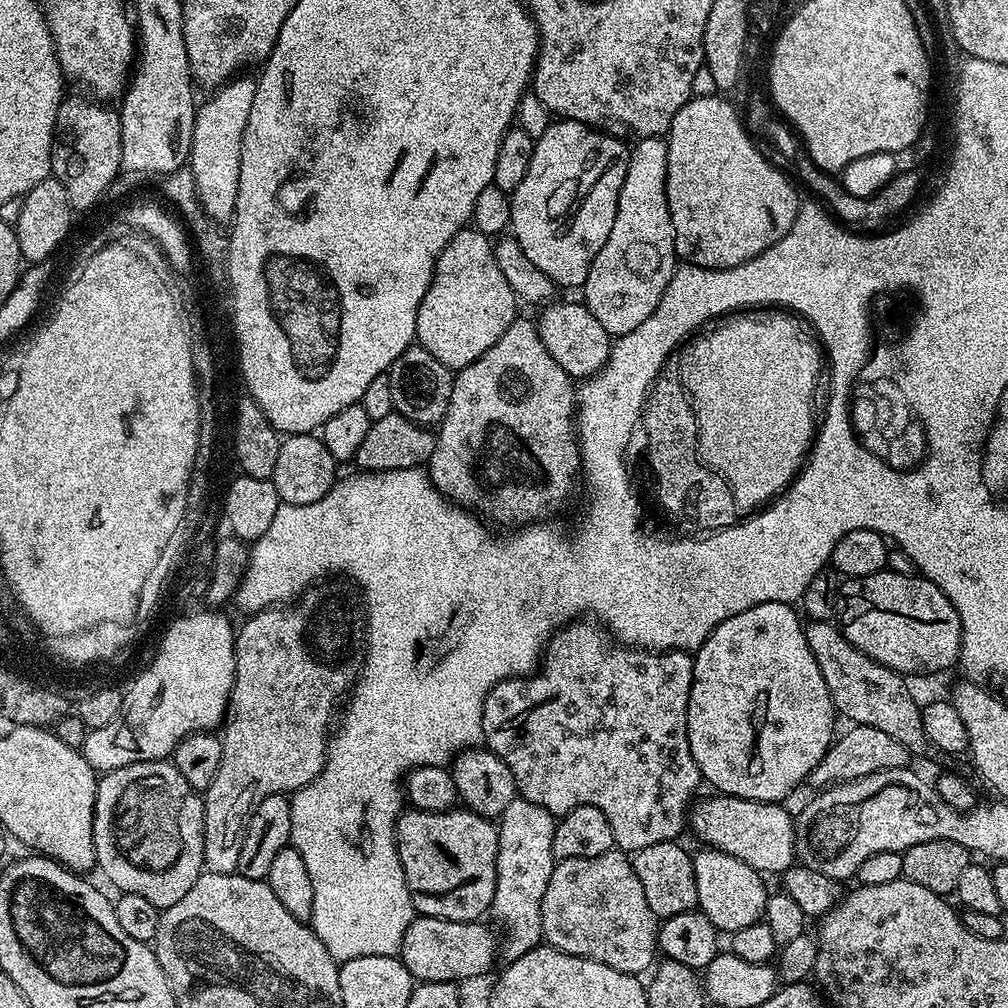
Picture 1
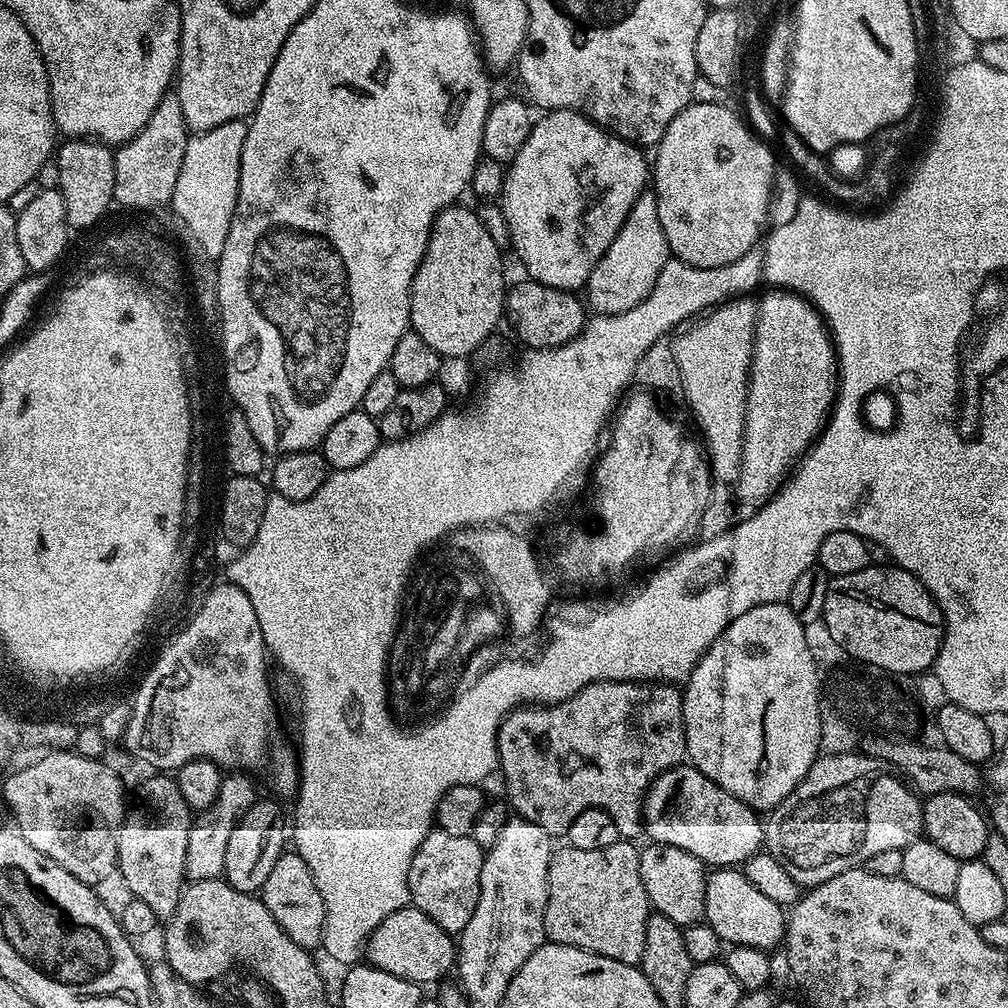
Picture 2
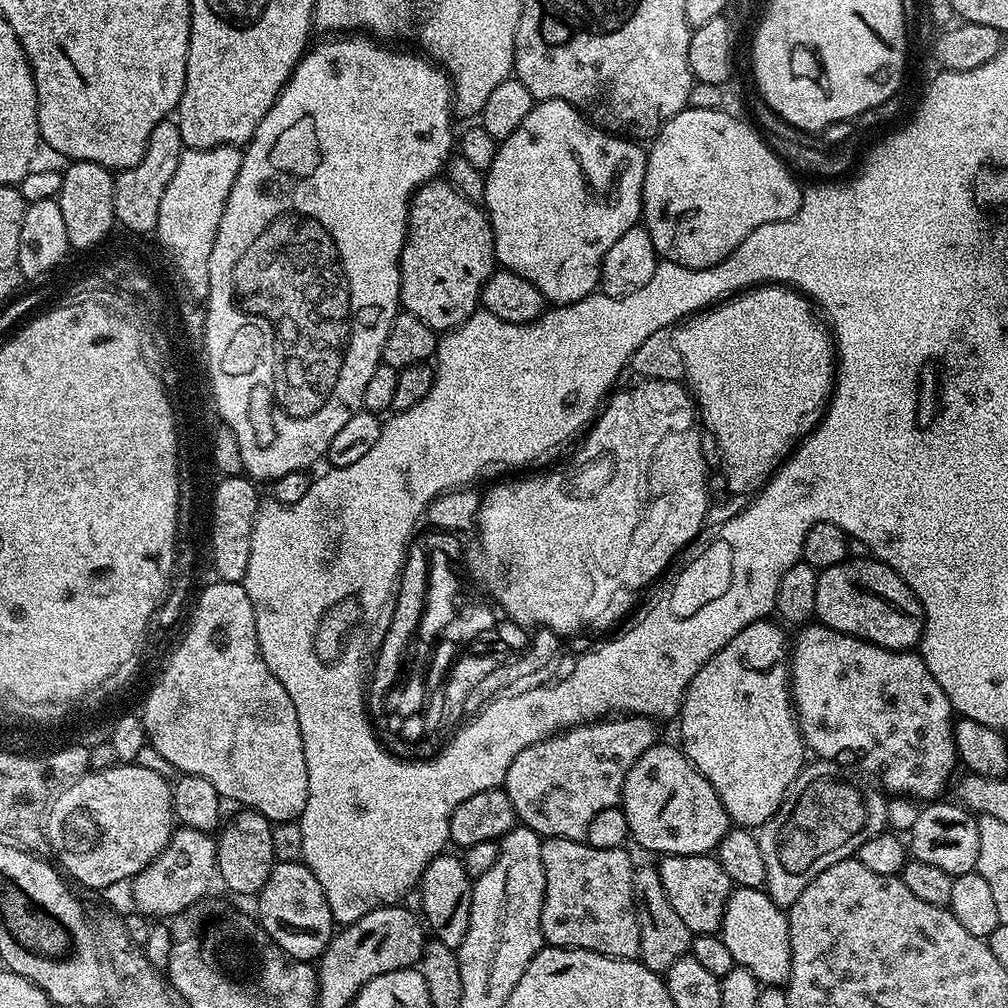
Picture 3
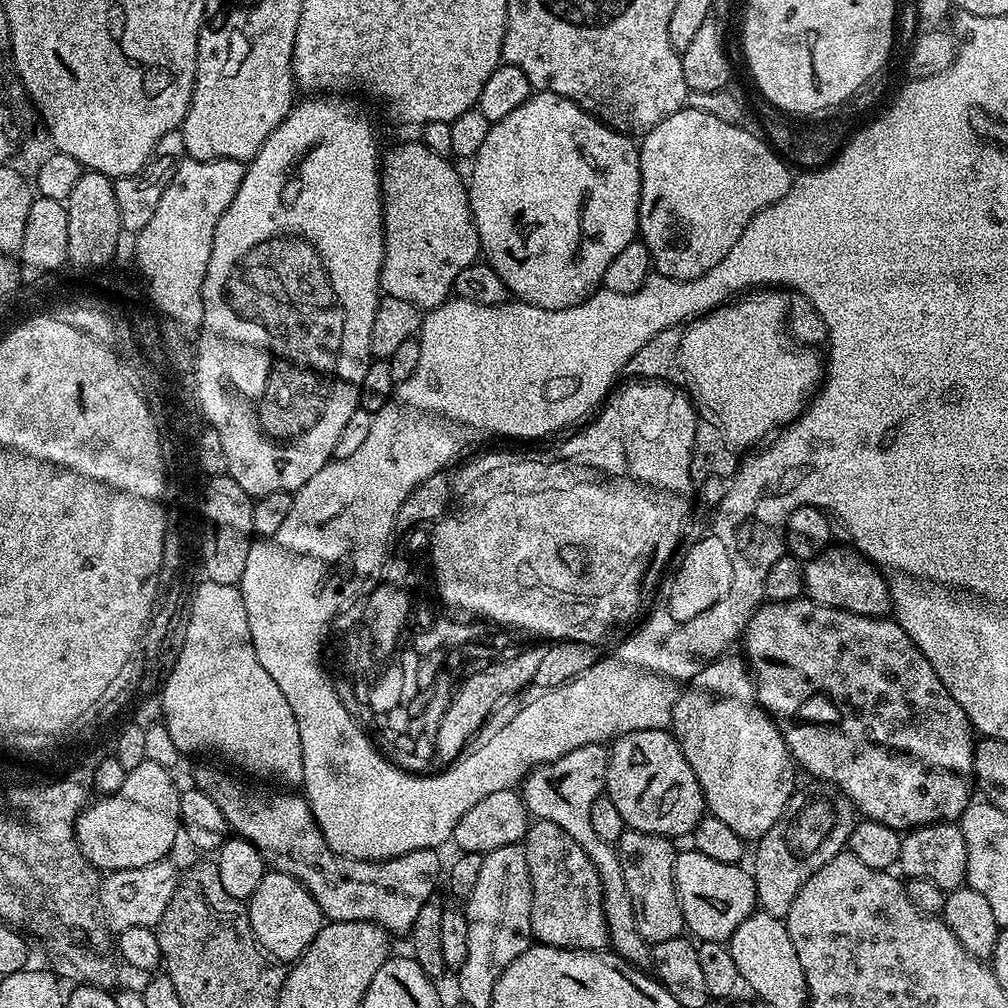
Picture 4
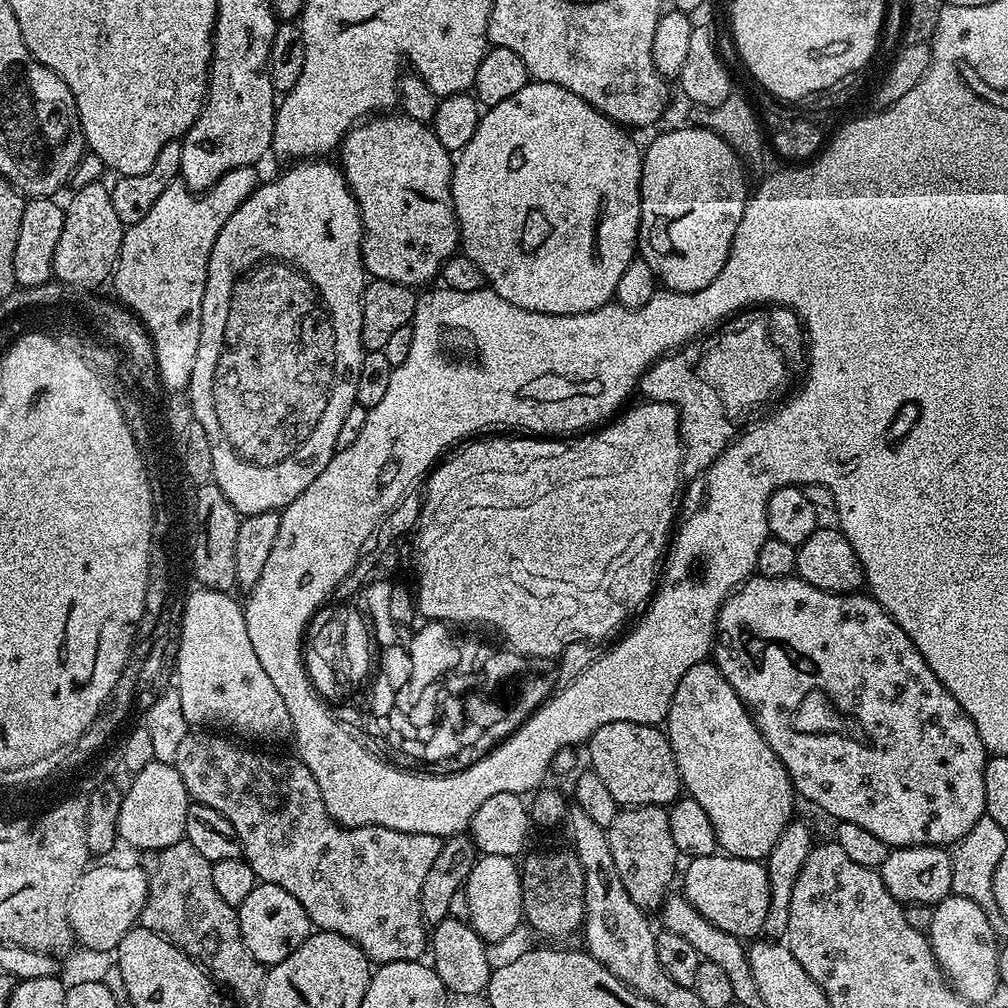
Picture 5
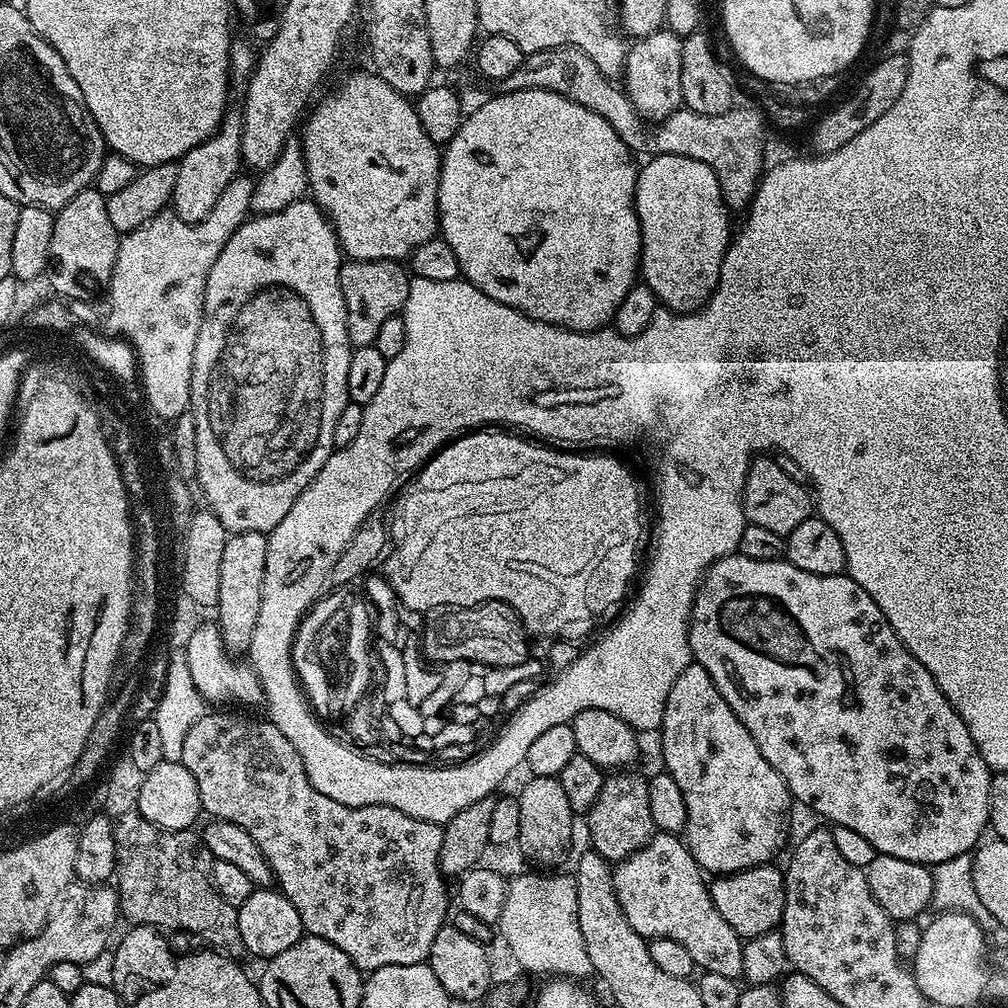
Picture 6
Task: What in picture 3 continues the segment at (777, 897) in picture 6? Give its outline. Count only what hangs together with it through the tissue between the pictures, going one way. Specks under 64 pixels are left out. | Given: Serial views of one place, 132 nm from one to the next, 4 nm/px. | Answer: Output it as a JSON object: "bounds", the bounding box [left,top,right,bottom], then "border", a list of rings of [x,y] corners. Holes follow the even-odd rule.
{"bounds":[658,856,734,934],"border":[[[664,856],[658,867],[666,898],[674,906],[682,922],[694,934],[716,934],[724,923],[724,911],[728,905],[728,895],[734,887],[732,879],[722,870],[720,861],[706,856]]]}

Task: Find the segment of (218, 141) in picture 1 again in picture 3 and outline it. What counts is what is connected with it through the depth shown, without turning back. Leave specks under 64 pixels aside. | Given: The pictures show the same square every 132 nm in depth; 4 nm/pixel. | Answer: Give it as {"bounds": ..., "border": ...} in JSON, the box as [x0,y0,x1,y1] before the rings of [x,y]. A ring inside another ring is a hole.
{"bounds":[154,144,243,293],"border":[[[223,144],[217,148],[190,148],[180,155],[178,170],[162,194],[162,206],[158,206],[158,222],[154,233],[160,239],[160,248],[170,251],[176,248],[180,264],[188,272],[196,293],[204,292],[205,269],[214,250],[214,238],[218,222],[222,222],[222,210],[226,210],[226,198],[238,178],[242,166],[243,151],[239,147]]]}

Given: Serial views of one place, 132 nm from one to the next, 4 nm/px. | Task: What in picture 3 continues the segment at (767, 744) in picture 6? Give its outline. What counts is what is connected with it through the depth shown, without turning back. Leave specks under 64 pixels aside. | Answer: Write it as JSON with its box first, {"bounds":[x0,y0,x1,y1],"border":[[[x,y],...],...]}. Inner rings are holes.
{"bounds":[790,622,958,802],"border":[[[809,622],[797,632],[790,644],[790,691],[805,745],[813,748],[817,757],[830,761],[843,752],[861,752],[861,766],[877,772],[879,783],[889,793],[913,796],[919,802],[939,801],[952,780],[952,771],[958,768],[954,709],[923,658],[912,650],[891,652],[819,622]]]}

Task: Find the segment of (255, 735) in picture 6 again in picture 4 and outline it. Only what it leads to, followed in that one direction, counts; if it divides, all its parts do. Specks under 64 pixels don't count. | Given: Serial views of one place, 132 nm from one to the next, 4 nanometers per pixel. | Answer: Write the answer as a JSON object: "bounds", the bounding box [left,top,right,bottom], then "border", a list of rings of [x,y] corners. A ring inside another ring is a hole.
{"bounds":[194,768,442,934],"border":[[[200,768],[196,772],[196,780],[194,780],[195,787],[200,788],[206,794],[210,794],[210,798],[214,798],[215,804],[218,805],[218,810],[222,810],[222,814],[226,818],[229,829],[235,835],[243,837],[244,840],[249,840],[255,848],[257,848],[262,854],[265,865],[273,872],[285,872],[290,874],[294,878],[298,878],[298,882],[302,882],[302,886],[306,886],[306,890],[310,890],[310,894],[318,902],[321,912],[329,921],[334,920],[370,920],[377,924],[381,924],[383,928],[388,929],[389,933],[396,934],[396,932],[407,933],[411,929],[414,918],[418,918],[418,910],[422,910],[422,906],[425,902],[437,891],[436,879],[441,879],[442,876],[442,864],[440,868],[440,852],[423,848],[422,850],[414,850],[413,852],[407,852],[401,856],[395,856],[389,860],[355,860],[349,856],[338,856],[336,851],[326,842],[326,838],[322,834],[322,830],[317,826],[314,814],[310,810],[307,799],[299,791],[296,790],[277,790],[272,788],[255,788],[252,784],[247,784],[244,780],[235,780],[232,776],[227,776],[224,772],[219,772],[216,768]]]}

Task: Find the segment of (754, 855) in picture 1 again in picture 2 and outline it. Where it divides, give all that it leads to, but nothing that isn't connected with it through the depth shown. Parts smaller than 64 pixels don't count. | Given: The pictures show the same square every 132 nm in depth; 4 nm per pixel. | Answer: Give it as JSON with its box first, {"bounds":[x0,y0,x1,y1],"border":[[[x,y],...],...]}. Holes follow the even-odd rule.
{"bounds":[644,766,764,866],"border":[[[691,766],[671,768],[652,781],[644,796],[644,832],[651,843],[678,846],[678,850],[694,854],[706,866],[740,866],[764,848],[764,824],[756,809],[746,806]]]}

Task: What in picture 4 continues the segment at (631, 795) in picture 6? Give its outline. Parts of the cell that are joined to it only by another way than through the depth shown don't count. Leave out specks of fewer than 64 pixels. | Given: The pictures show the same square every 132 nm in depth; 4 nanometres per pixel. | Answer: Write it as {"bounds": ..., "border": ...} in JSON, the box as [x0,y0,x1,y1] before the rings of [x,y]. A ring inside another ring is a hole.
{"bounds":[614,830,686,946],"border":[[[625,830],[614,845],[620,853],[622,878],[626,878],[626,890],[630,894],[632,909],[636,911],[638,934],[642,934],[644,943],[649,946],[678,938],[686,932],[674,882],[678,848],[672,844],[675,843],[667,836]]]}

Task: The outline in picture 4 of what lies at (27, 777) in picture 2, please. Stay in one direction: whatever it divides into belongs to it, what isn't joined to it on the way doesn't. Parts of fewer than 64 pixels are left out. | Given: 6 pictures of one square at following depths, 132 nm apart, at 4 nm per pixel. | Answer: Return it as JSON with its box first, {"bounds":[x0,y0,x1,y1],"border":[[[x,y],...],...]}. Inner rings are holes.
{"bounds":[76,760,181,870],"border":[[[144,760],[139,766],[129,771],[126,782],[116,792],[99,797],[100,801],[89,803],[76,819],[76,841],[82,854],[96,870],[115,870],[117,868],[137,868],[165,859],[168,851],[176,844],[176,835],[181,835],[180,794],[172,781],[173,773],[154,762]]]}

